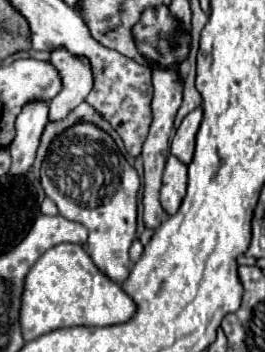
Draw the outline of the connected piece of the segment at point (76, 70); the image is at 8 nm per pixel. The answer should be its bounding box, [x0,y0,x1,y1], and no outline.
[49,49,93,121]

